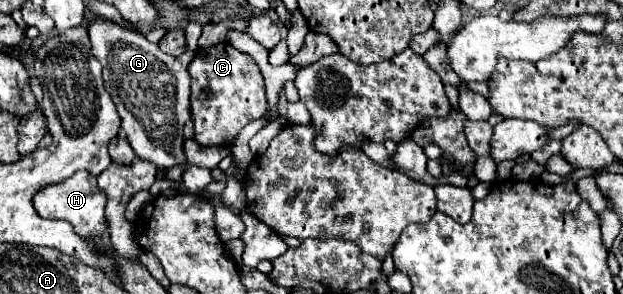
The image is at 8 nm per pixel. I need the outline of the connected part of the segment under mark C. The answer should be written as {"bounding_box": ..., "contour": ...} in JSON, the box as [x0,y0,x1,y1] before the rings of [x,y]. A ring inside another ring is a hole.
{"bounding_box":[188,42,266,146],"contour":[[[226,42],[210,48],[200,48],[188,66],[188,74],[192,78],[190,112],[196,132],[194,140],[200,146],[228,146],[246,124],[262,118],[266,110],[264,78],[258,64],[248,54]]]}

